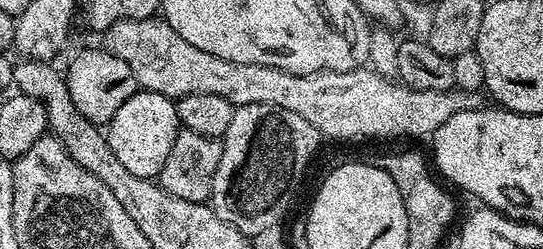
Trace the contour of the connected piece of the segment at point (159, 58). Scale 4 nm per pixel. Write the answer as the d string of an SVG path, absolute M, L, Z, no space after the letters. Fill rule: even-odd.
M151 17L148 19L121 19L104 32L105 50L111 51L116 57L120 57L120 61L125 61L128 69L132 69L132 73L138 78L139 88L147 91L155 91L161 95L166 95L169 99L177 101L180 97L184 97L188 93L216 93L216 97L224 97L229 103L243 107L244 105L252 105L253 103L263 103L264 105L272 105L280 109L288 109L292 113L296 113L300 117L304 117L304 121L308 121L308 125L312 125L319 133L319 136L330 139L418 139L421 135L426 137L433 136L434 131L438 127L444 125L446 121L459 110L459 96L454 93L445 91L417 91L411 87L403 85L398 81L384 79L377 75L375 71L369 69L351 69L349 71L317 71L316 73L308 73L307 75L297 75L296 73L288 73L284 69L276 69L268 65L256 65L255 63L233 63L232 61L224 61L220 57L216 57L212 53L204 53L200 49L196 49L196 45L188 45L188 41L184 41L184 37L180 37L180 33L176 33L176 29L172 29L172 25L166 23L165 18Z

